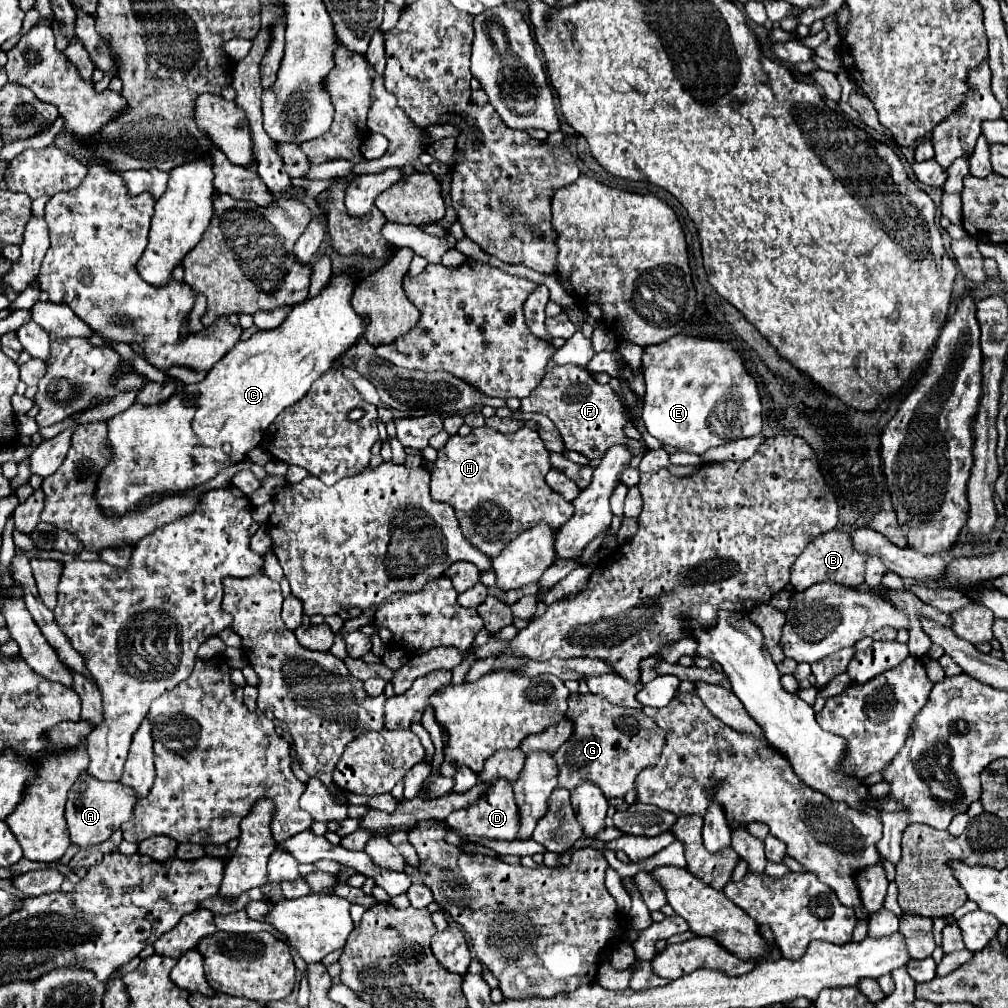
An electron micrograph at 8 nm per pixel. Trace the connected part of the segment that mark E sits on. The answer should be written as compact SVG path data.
M680 333L644 349L646 397L642 419L652 437L678 451L702 455L728 441L762 431L762 401L756 379L746 371L742 355L718 337Z

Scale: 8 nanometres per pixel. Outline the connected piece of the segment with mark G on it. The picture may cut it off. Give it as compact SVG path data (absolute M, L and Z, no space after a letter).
M572 693L566 717L574 721L572 737L554 753L560 767L558 787L574 789L580 781L594 781L606 797L624 797L642 769L654 765L666 743L664 731L642 711L610 705L600 695Z

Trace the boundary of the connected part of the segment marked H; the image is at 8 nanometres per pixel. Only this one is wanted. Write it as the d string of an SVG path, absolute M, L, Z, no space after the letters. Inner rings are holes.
M480 427L480 429L472 429L472 433L466 437L460 435L450 437L448 443L438 451L438 459L432 467L430 495L434 501L444 501L454 507L464 537L478 551L482 551L488 557L496 557L502 551L502 549L494 549L496 543L508 545L518 533L538 523L546 523L552 531L558 531L558 527L562 527L562 523L566 523L566 519L574 515L574 505L556 491L552 491L544 481L550 469L552 469L550 451L544 447L544 443L540 441L534 429L522 427L512 435L504 435L496 429Z

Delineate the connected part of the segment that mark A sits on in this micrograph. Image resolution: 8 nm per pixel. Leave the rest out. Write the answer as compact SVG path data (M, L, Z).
M82 773L74 783L66 803L66 823L68 823L70 843L78 845L80 849L90 849L92 845L106 841L124 821L132 819L132 809L136 803L138 799L134 799L130 787L124 787L122 783L116 781L102 783L98 779L92 779L88 773Z

